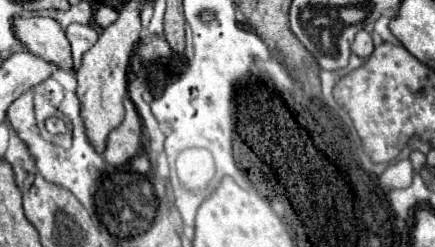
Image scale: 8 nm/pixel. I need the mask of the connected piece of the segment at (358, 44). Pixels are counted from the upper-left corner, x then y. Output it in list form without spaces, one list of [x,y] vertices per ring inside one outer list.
[[[360,29],[356,33],[356,39],[352,43],[352,53],[358,55],[360,59],[368,59],[374,51],[374,43],[372,43],[372,35],[366,29]]]

